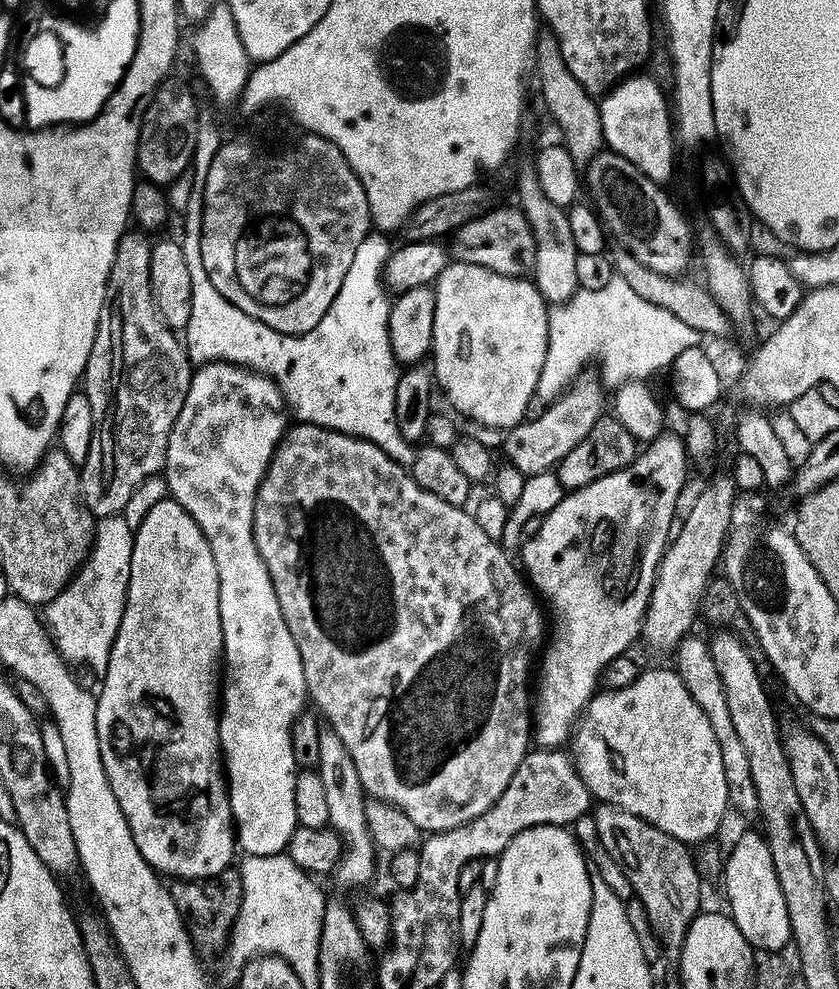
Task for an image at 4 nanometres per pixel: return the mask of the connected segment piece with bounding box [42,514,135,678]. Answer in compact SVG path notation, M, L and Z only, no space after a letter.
M122 514L99 517L92 540L92 549L88 553L87 559L81 564L79 571L68 581L67 586L48 605L45 605L42 612L45 627L52 637L53 644L60 652L60 656L69 665L90 667L101 678L109 668L110 650L113 648L114 638L121 625L122 614L125 613L134 536L135 529L129 526Z

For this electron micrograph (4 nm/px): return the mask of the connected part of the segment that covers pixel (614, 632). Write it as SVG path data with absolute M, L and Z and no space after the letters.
M662 434L651 441L651 443L645 447L648 449L646 449L645 452L643 449L643 451L637 455L636 459L633 460L631 464L627 464L622 470L618 470L609 476L598 478L594 482L590 482L581 488L569 491L560 499L558 506L554 506L554 510L550 510L547 516L539 521L538 527L540 527L540 529L538 529L529 540L527 537L527 539L523 541L522 547L519 549L518 555L520 555L521 560L519 560L519 563L522 565L523 571L526 573L531 587L535 589L539 599L543 601L547 607L548 604L552 607L552 616L550 612L550 639L543 649L542 657L544 656L544 661L540 664L540 693L538 693L537 696L535 693L534 696L534 740L535 743L540 743L537 745L539 745L541 749L556 750L569 743L574 723L580 718L584 711L584 707L591 702L593 696L595 696L598 691L598 681L603 677L604 667L614 658L625 655L625 653L631 649L628 647L630 647L635 640L639 641L641 639L644 626L644 615L648 610L652 587L656 581L656 571L660 565L660 560L664 556L664 549L667 548L670 543L670 533L673 531L674 521L677 519L676 503L679 502L680 495L684 492L684 483L688 480L688 467L690 467L688 450L684 445L683 435L668 435L669 434Z

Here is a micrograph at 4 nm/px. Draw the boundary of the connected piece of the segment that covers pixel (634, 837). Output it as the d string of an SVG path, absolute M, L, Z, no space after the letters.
M597 803L591 815L596 823L598 834L602 838L602 846L606 846L610 858L614 858L614 862L618 862L618 866L622 866L626 878L630 878L632 895L642 902L642 906L646 910L646 918L650 922L652 933L656 935L656 940L661 946L663 959L675 961L679 957L680 948L684 945L693 918L700 912L702 874L693 853L690 854L689 847L681 843L680 840L658 830L650 822L646 822L626 810L615 808L613 804Z

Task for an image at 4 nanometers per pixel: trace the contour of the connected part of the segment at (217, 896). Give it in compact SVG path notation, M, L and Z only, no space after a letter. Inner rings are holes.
M230 866L225 872L219 872L210 880L177 879L169 883L167 889L197 949L201 953L216 952L219 948L221 951L232 935L232 927L236 924L242 906L242 882L239 871Z

